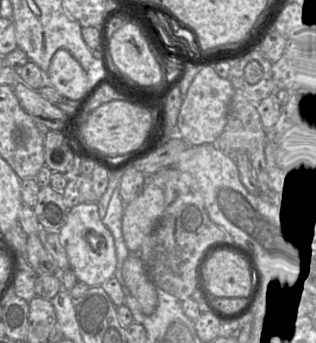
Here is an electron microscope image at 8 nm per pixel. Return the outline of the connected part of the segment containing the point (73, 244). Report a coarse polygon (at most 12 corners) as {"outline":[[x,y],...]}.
{"outline":[[96,202],[69,209],[57,234],[79,282],[114,277],[114,239]]}

